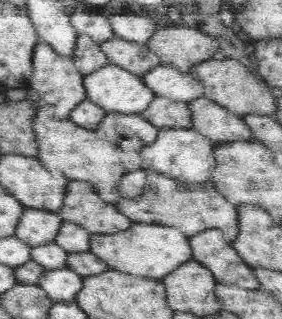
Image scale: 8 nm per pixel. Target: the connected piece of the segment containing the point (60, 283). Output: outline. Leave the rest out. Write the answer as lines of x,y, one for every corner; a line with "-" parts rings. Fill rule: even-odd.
69,268
47,270
37,283
54,302
72,302
82,289
84,276
70,271

